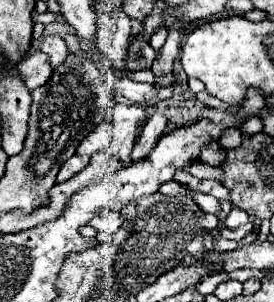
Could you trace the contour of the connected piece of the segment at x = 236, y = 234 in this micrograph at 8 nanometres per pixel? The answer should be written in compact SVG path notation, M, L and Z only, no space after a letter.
M219 219L217 230L220 233L220 235L223 236L224 238L239 241L252 232L253 226L254 226L253 224L247 222L235 229L230 229L225 225L224 221L221 221Z

